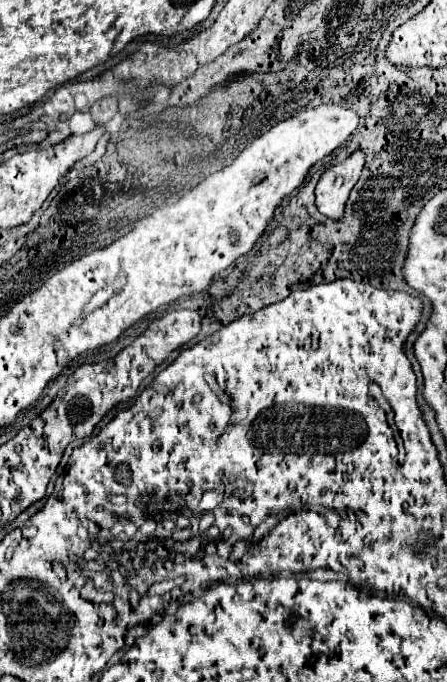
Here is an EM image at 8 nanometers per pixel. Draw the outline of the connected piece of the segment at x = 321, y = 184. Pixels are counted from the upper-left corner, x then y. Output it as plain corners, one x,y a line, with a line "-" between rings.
361,150
353,152
343,162
327,168
315,188
315,206
327,218
341,218
345,200
351,188
361,176
365,164
365,154

